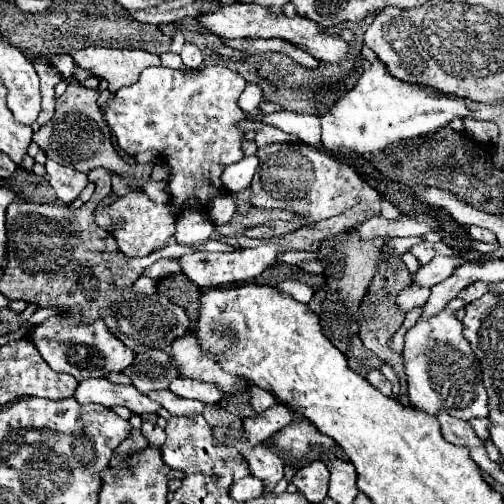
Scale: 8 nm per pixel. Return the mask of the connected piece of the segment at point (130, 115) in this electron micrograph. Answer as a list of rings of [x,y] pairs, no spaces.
[[[208,65],[194,69],[190,73],[180,69],[168,69],[168,67],[148,67],[142,71],[138,83],[130,87],[122,87],[112,95],[104,109],[104,119],[110,127],[110,131],[116,137],[116,143],[122,151],[128,155],[138,155],[144,151],[158,151],[160,157],[164,157],[164,163],[170,169],[170,199],[166,203],[152,201],[144,191],[130,191],[124,197],[118,197],[110,205],[98,205],[94,209],[94,221],[98,227],[106,229],[118,243],[120,251],[128,257],[144,257],[152,251],[158,251],[164,247],[164,243],[174,235],[176,223],[184,211],[204,211],[208,203],[226,191],[226,187],[220,181],[220,173],[240,161],[244,157],[242,143],[244,143],[244,129],[238,127],[240,121],[246,121],[246,113],[240,109],[238,99],[246,87],[246,79],[230,71],[228,67],[220,65]]]

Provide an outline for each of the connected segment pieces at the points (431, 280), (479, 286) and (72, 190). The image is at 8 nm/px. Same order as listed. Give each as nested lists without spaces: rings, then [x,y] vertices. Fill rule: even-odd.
[[[438,255],[428,265],[420,267],[414,275],[414,281],[426,287],[434,287],[436,283],[448,279],[462,265],[460,255]]]
[[[476,281],[476,283],[472,283],[472,285],[468,285],[464,291],[460,291],[460,299],[464,299],[466,303],[470,303],[470,301],[474,301],[474,299],[478,299],[478,297],[482,297],[484,293],[488,291],[488,285],[484,283],[484,281]]]
[[[47,159],[45,170],[48,182],[56,191],[56,196],[60,197],[60,201],[64,203],[72,203],[74,199],[78,199],[80,191],[88,183],[88,177],[84,173],[68,169],[51,159]]]

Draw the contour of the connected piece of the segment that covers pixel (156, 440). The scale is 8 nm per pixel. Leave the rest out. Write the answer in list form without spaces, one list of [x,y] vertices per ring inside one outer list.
[[[144,423],[142,425],[142,435],[148,439],[148,443],[156,449],[162,447],[164,443],[164,431],[158,427],[158,425],[152,425],[152,423]]]

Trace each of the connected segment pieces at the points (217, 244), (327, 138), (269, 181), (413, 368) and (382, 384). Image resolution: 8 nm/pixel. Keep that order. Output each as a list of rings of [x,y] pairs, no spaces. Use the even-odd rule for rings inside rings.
[[[216,240],[208,241],[205,244],[193,248],[193,250],[195,251],[203,250],[209,252],[233,252],[237,249],[237,247],[233,247],[231,245]]]
[[[362,45],[362,53],[372,59],[372,71],[366,71],[358,85],[346,93],[342,93],[334,105],[322,115],[322,145],[328,151],[336,153],[356,153],[356,155],[370,155],[384,151],[386,147],[414,139],[424,133],[432,133],[444,125],[448,125],[454,117],[466,119],[470,111],[458,101],[448,97],[428,97],[428,93],[414,85],[400,81],[384,71],[378,57]]]
[[[276,143],[260,147],[256,155],[260,157],[260,165],[252,179],[252,205],[268,211],[292,211],[298,219],[284,221],[286,227],[306,227],[308,223],[318,223],[358,203],[358,193],[364,185],[360,175],[348,163],[340,163],[336,157],[330,157],[320,149],[314,149],[310,145],[288,147],[288,143]],[[288,157],[292,161],[288,161]]]
[[[454,299],[440,315],[432,319],[418,319],[416,325],[406,333],[404,343],[404,373],[408,379],[408,395],[412,407],[434,415],[436,411],[446,411],[456,419],[486,417],[486,389],[482,385],[482,371],[476,355],[470,351],[468,341],[462,337],[462,323],[454,317],[454,311],[464,303]]]
[[[372,369],[372,371],[366,375],[366,379],[368,379],[376,389],[380,389],[386,397],[392,395],[392,383],[390,383],[378,369]]]

